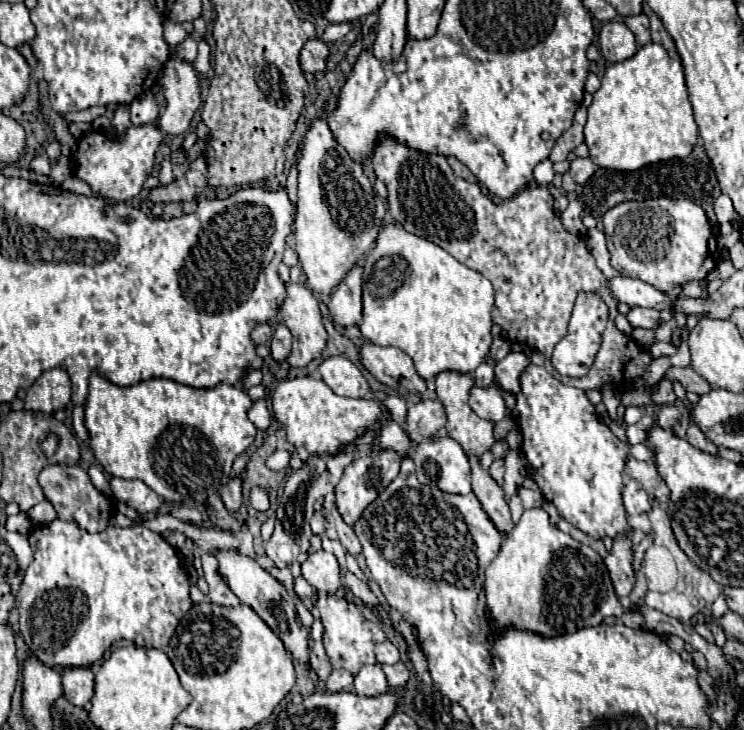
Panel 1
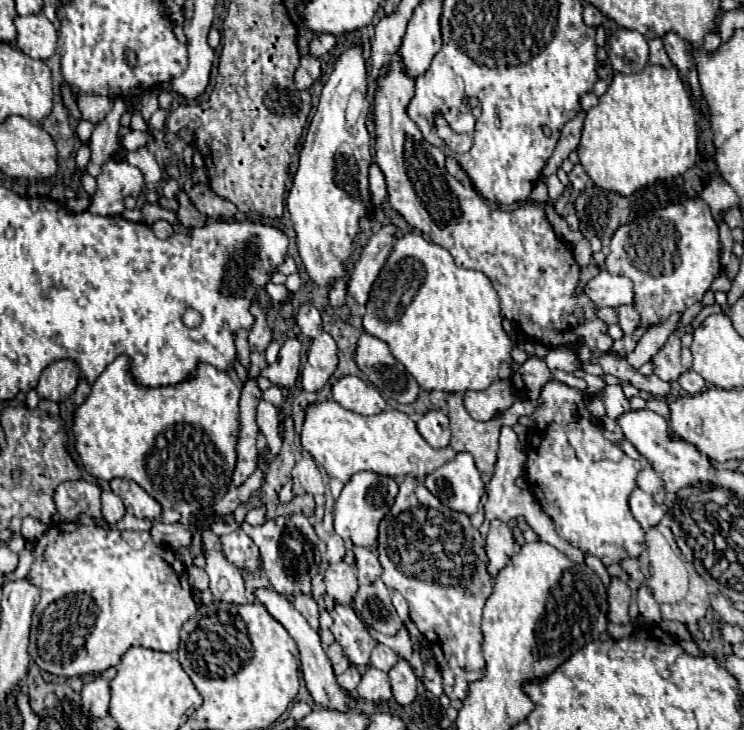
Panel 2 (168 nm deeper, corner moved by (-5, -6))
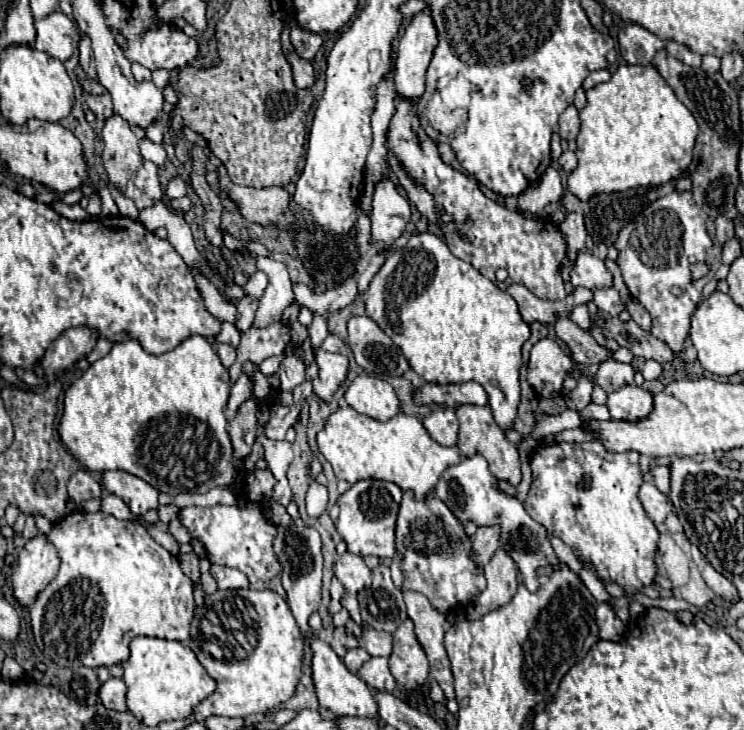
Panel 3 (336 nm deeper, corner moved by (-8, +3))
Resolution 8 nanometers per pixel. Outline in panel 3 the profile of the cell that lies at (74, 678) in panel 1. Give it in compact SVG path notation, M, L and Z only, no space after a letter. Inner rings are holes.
M108 679L100 689L100 701L106 709L126 711L126 683L122 679Z

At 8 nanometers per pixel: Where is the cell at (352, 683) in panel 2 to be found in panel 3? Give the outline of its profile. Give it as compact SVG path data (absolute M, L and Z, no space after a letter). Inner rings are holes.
M356 647L356 649L350 649L346 655L344 655L344 665L352 671L352 673L358 673L360 671L360 667L362 667L362 663L364 661L368 661L370 659L370 655L366 653L366 649L362 649L362 647Z

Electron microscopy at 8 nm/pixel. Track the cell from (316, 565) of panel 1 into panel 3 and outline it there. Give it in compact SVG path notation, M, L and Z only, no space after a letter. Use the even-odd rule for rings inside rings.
M348 551L336 561L334 573L348 593L358 593L358 591L370 587L370 581L372 581L370 567L364 563L364 559L360 555L354 555Z

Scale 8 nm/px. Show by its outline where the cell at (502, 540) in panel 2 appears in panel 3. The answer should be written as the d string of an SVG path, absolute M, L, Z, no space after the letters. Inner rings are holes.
M496 551L490 563L484 567L486 577L486 589L478 595L478 599L468 607L468 619L478 619L482 613L488 613L490 609L498 609L498 605L506 605L510 597L514 597L518 587L518 573L516 565L510 559L508 553Z

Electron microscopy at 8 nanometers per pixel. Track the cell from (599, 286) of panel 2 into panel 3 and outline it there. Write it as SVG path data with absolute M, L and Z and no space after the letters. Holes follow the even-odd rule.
M578 253L574 259L574 267L570 271L570 281L572 285L580 287L612 287L612 275L606 269L604 261L594 257L592 253Z

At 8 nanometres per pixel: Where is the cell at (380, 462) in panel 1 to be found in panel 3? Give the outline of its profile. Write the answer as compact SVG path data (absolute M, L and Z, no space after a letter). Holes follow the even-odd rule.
M358 481L344 495L340 505L340 517L336 523L338 533L348 545L350 553L358 555L376 555L380 559L394 559L394 525L398 517L398 507L402 501L402 489L388 481Z

